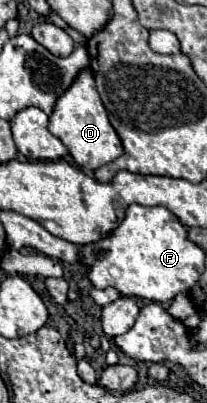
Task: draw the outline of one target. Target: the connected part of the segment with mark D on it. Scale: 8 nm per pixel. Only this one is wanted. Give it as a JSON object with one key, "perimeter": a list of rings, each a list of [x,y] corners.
{"perimeter":[[[83,70],[73,86],[57,100],[55,110],[49,116],[49,132],[57,136],[67,146],[73,160],[87,170],[97,170],[99,166],[123,154],[123,144],[107,118],[107,110],[101,104],[101,98],[95,90],[95,80],[89,70]]]}

